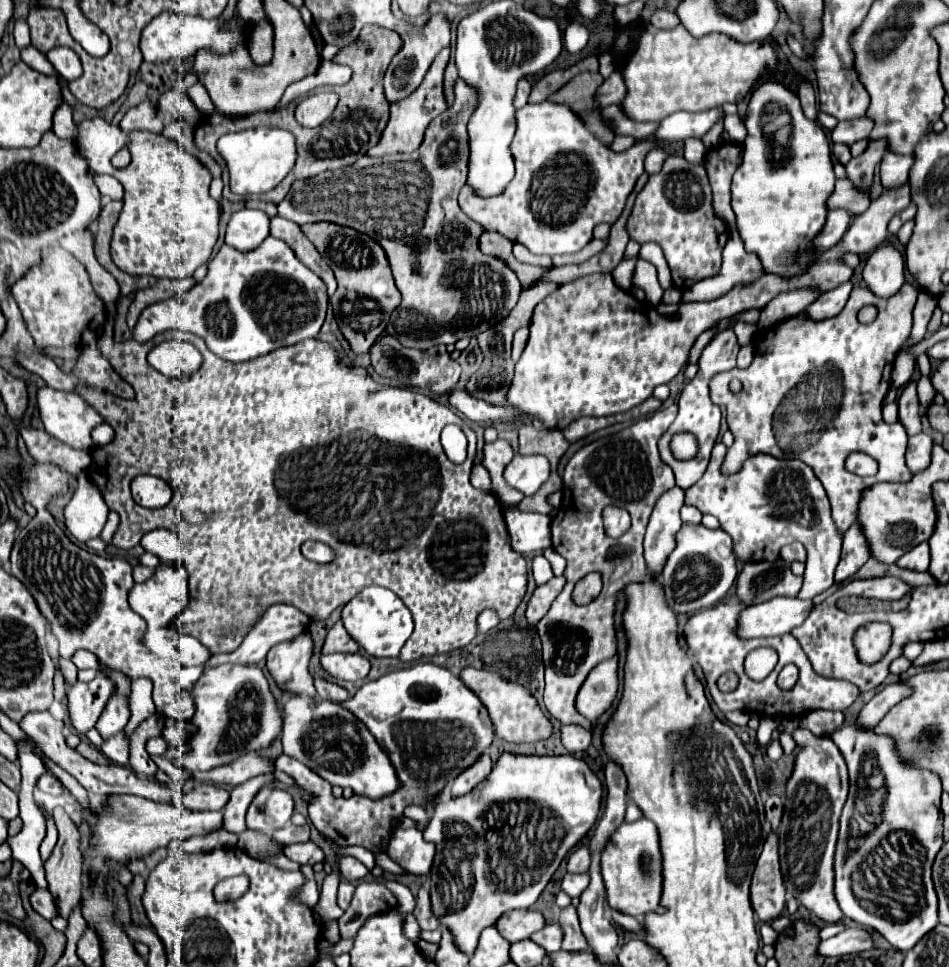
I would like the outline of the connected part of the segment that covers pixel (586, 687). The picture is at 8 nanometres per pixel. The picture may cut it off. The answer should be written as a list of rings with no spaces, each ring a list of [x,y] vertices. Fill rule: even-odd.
[[[618,658],[600,662],[584,680],[578,696],[576,696],[576,710],[588,718],[598,718],[604,710],[610,708],[616,690],[618,690]]]

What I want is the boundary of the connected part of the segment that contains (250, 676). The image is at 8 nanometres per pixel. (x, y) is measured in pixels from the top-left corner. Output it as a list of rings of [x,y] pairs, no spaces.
[[[222,664],[218,668],[206,668],[204,676],[194,684],[192,698],[196,714],[192,726],[196,728],[188,742],[190,752],[182,754],[180,766],[190,772],[210,770],[222,764],[234,762],[238,756],[266,748],[280,732],[282,720],[276,708],[274,696],[268,690],[268,680],[258,666]]]

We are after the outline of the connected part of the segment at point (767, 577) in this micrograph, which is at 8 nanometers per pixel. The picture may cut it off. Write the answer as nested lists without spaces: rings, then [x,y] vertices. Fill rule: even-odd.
[[[784,560],[750,562],[736,578],[736,598],[744,606],[766,602],[776,596],[796,598],[802,586],[802,576],[794,576]]]

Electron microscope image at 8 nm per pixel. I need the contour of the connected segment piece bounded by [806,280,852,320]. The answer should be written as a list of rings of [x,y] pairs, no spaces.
[[[842,282],[840,286],[828,290],[828,292],[822,292],[806,310],[808,310],[808,316],[812,320],[824,320],[824,318],[830,318],[830,316],[836,316],[842,312],[848,296],[850,296],[850,290],[852,290],[852,282]]]

